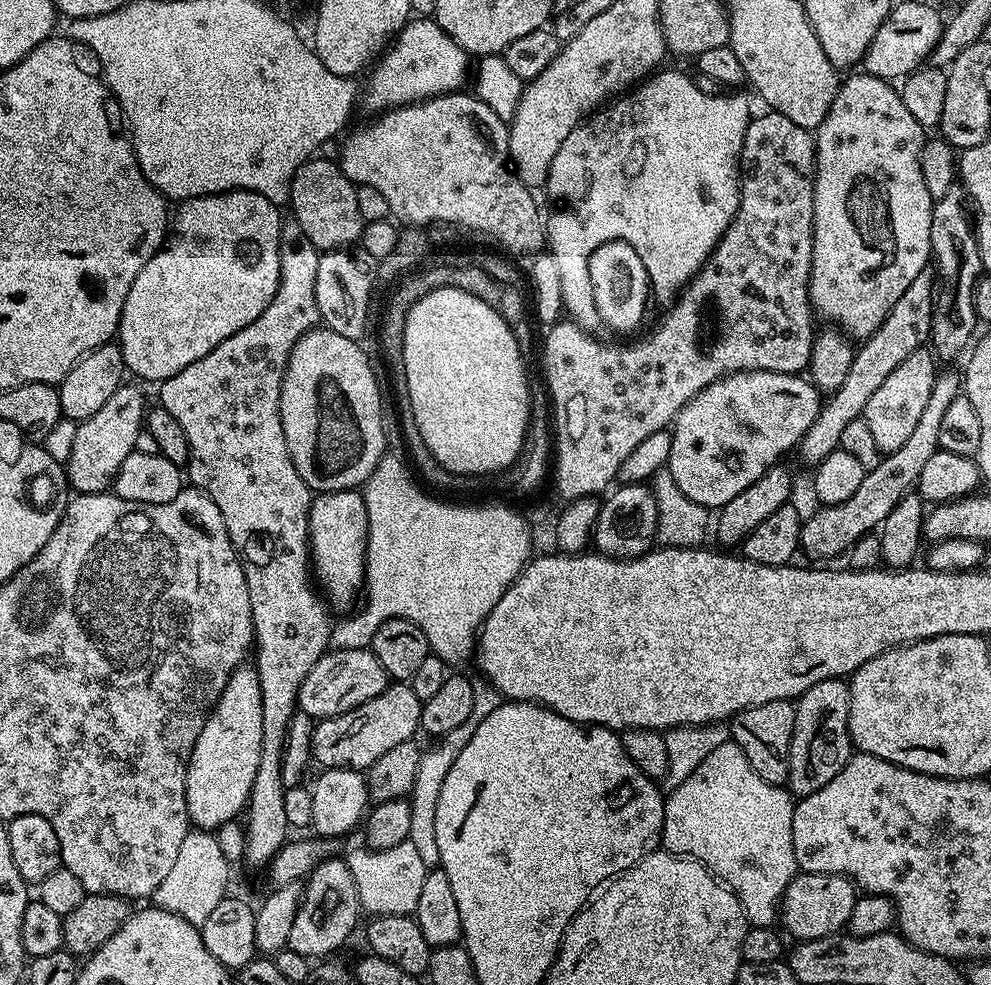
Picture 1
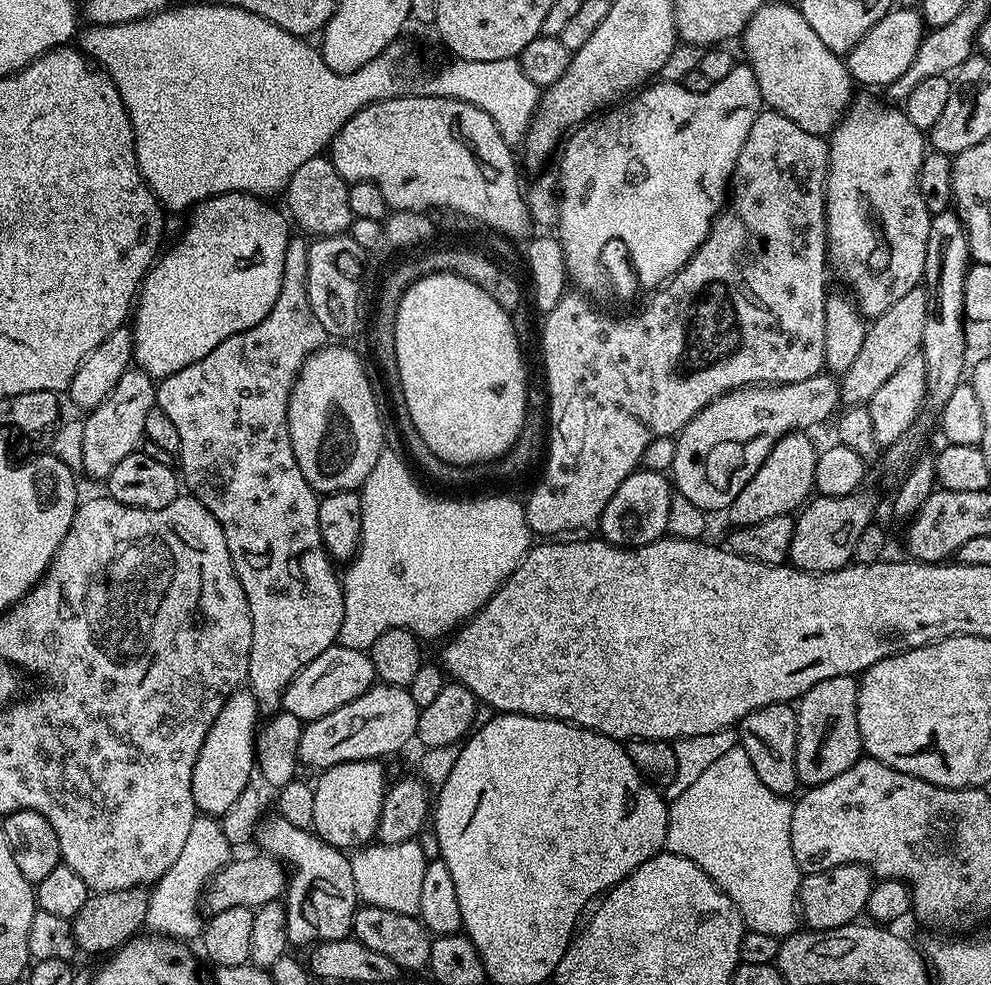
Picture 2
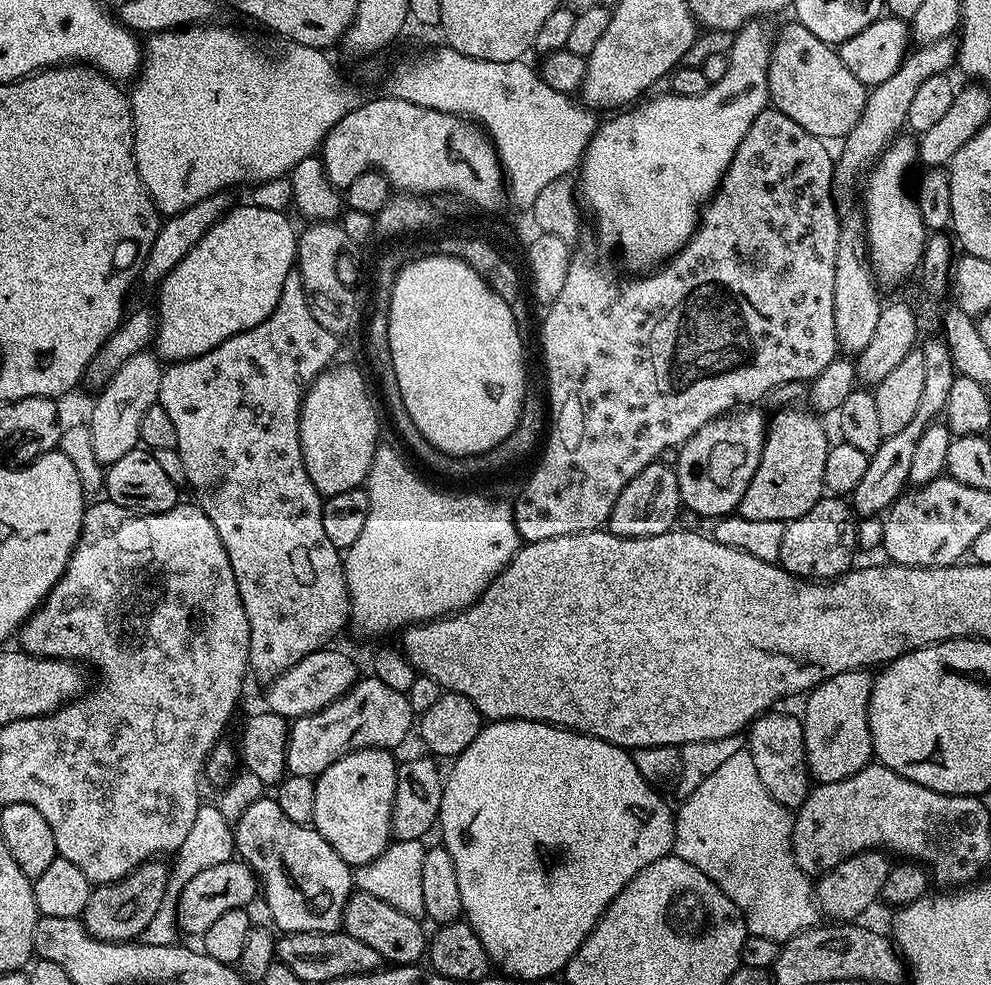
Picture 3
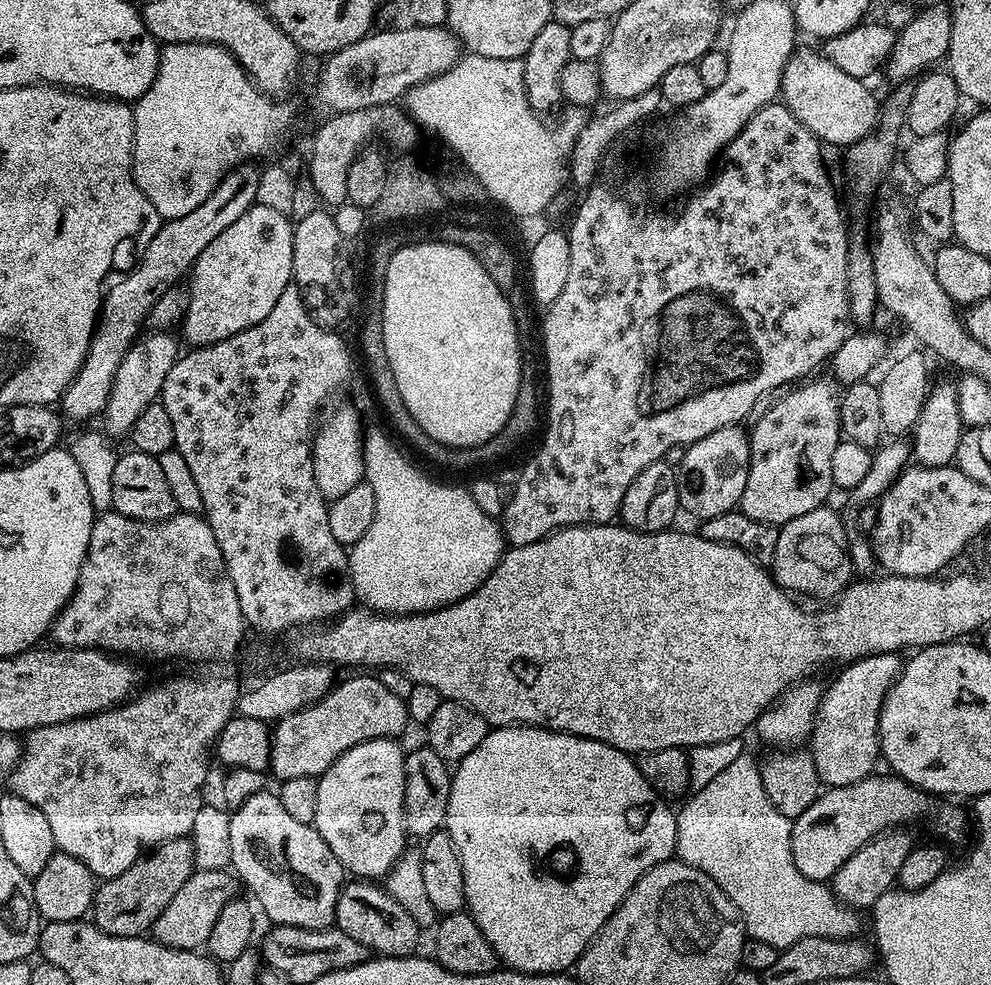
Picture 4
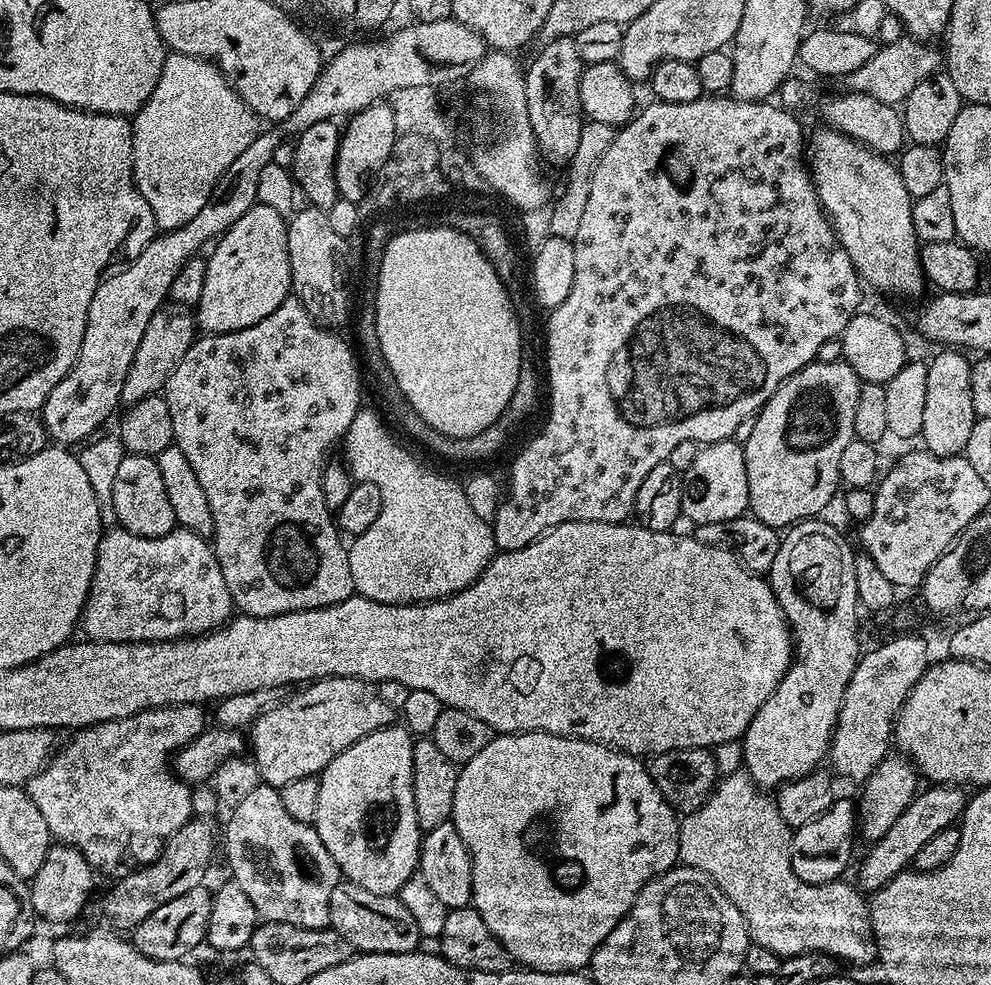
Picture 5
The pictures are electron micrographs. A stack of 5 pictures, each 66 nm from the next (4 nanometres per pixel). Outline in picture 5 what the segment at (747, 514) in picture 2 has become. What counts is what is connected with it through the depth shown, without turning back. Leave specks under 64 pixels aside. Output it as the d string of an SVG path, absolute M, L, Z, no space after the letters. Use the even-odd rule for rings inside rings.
M843 358L824 359L817 359L782 381L756 413L748 441L742 444L751 515L777 530L787 530L800 520L819 517L823 513L820 511L835 498L836 488L841 487L838 461L842 459L842 450L846 450L854 438L854 406L862 381Z

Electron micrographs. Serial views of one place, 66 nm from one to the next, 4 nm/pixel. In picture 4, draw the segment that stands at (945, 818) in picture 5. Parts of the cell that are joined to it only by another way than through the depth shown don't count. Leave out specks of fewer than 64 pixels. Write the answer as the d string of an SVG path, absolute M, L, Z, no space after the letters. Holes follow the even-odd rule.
M904 826L890 828L846 858L846 862L842 862L842 866L832 875L830 887L833 894L850 908L871 910L882 894L893 891L898 881L898 870L902 870L902 862L906 862L912 852L914 841L908 832L911 831Z

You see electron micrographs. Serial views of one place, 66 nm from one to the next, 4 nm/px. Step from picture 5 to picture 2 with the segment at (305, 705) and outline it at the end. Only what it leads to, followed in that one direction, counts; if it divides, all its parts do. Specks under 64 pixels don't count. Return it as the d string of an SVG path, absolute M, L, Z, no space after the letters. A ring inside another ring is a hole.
M376 682L361 697L354 698L352 702L346 702L344 706L339 706L325 717L304 724L302 742L298 742L301 765L305 769L308 767L323 770L346 762L380 760L385 758L384 756L392 756L395 752L402 751L408 743L416 740L420 709L414 702L414 698L410 698L407 688Z

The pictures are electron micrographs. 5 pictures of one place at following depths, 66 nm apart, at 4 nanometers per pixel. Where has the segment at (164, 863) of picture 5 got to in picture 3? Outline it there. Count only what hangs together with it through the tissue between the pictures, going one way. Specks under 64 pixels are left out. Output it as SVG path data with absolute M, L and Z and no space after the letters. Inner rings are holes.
M160 858L147 860L129 876L112 883L97 885L88 895L87 904L81 913L81 920L91 936L108 942L135 941L153 921L158 908L167 894L169 865Z

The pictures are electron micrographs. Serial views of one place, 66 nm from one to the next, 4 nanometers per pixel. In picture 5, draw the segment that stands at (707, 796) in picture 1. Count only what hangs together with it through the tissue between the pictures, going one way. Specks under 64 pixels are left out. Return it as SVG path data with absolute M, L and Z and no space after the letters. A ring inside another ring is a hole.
M739 770L725 775L717 783L716 787L712 789L712 795L709 796L706 803L698 806L693 812L687 813L680 820L679 863L685 868L693 868L702 874L706 874L712 879L714 886L718 886L718 890L722 890L722 894L726 894L726 898L730 898L730 902L740 911L742 918L746 922L748 939L751 943L758 946L766 946L766 950L774 950L774 954L781 958L785 956L797 956L803 952L821 952L827 956L833 956L837 962L844 963L845 960L848 964L875 965L877 963L876 939L874 938L872 919L870 918L870 910L868 909L869 901L866 899L865 893L855 883L852 883L852 885L844 884L845 882L833 882L831 884L807 884L806 882L802 882L802 878L798 878L798 874L794 874L794 870L792 869L792 834L793 829L789 828L787 822L782 818L782 814L778 814L775 799L757 788L756 783L748 777L747 771Z

